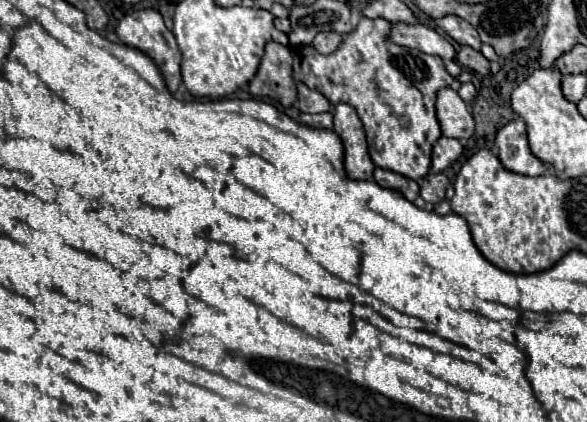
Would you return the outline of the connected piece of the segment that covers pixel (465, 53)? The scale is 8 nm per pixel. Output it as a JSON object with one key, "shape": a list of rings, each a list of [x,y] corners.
{"shape":[[[462,46],[460,48],[460,52],[458,52],[458,64],[462,68],[468,68],[468,70],[472,70],[476,74],[482,74],[482,76],[490,74],[490,62],[478,50],[474,50],[470,46]]]}

